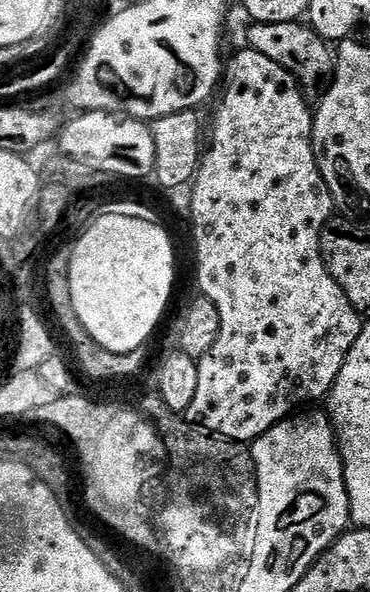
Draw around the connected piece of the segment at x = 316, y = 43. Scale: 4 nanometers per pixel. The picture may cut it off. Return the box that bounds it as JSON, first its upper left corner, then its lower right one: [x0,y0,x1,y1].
[247,22,336,95]

